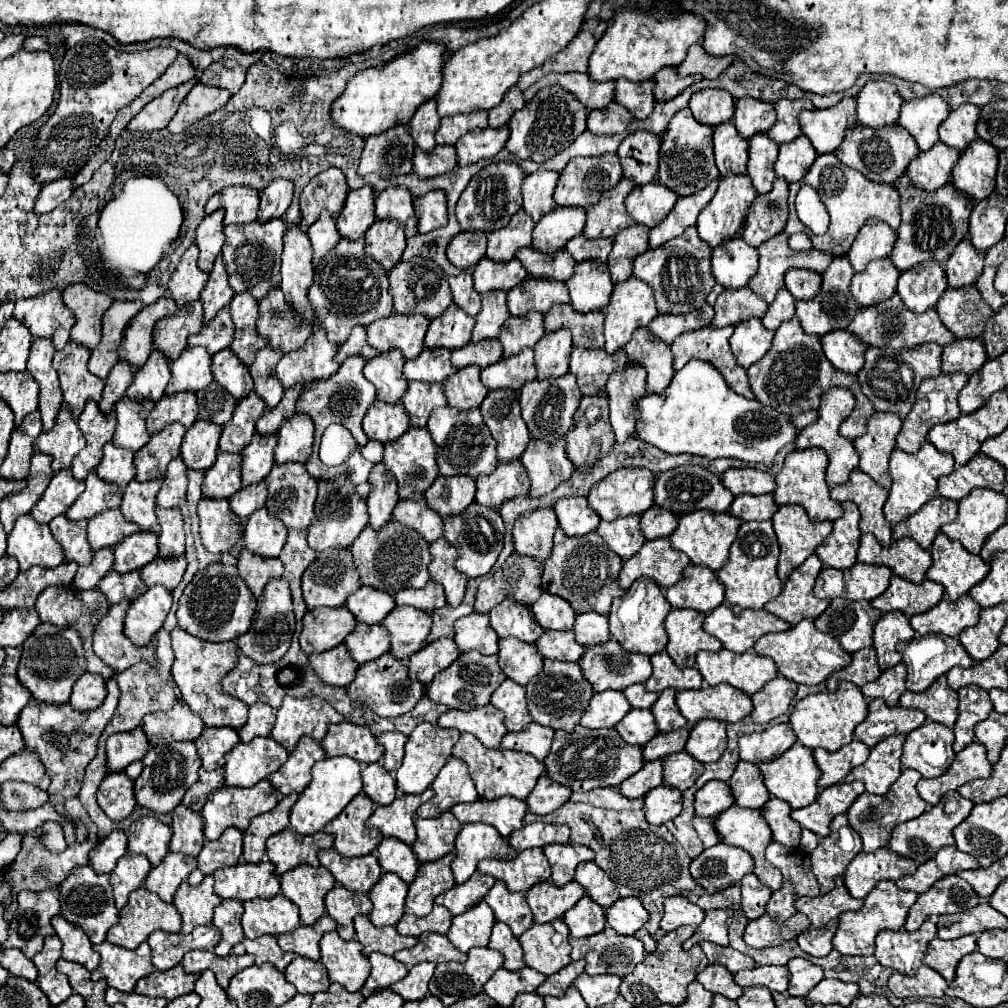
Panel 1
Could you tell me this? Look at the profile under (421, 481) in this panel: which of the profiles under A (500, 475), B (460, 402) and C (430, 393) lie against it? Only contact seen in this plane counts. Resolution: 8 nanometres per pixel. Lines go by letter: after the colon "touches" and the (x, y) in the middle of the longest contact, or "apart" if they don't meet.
A: apart
B: apart
C: touches (417, 427)

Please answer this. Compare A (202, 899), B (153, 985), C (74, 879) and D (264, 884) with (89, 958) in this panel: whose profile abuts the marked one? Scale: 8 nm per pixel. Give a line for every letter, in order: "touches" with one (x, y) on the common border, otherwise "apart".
A: apart
B: apart
C: touches (78, 926)
D: apart

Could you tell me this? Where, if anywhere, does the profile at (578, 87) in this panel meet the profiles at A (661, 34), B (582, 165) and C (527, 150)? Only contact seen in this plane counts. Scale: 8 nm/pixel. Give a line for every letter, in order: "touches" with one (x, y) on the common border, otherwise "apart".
A: touches (598, 81)
B: apart
C: touches (565, 89)

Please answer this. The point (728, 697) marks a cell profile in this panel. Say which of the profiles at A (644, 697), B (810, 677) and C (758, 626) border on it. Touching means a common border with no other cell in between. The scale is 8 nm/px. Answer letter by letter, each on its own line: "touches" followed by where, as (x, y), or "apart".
A: apart
B: apart
C: apart

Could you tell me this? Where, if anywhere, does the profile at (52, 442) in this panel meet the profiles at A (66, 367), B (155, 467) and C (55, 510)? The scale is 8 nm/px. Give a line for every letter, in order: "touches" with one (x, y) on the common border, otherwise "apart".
A: touches (70, 410)
B: apart
C: touches (62, 469)

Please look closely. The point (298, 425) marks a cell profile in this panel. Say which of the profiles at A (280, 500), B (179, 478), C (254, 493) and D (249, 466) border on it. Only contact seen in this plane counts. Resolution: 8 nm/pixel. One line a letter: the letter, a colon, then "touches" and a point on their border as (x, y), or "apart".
A: touches (290, 462)
B: apart
C: apart
D: touches (274, 449)

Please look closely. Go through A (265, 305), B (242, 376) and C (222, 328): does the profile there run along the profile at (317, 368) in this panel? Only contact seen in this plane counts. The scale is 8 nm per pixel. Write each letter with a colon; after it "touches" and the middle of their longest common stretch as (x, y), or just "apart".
A: touches (302, 345)
B: apart
C: apart

